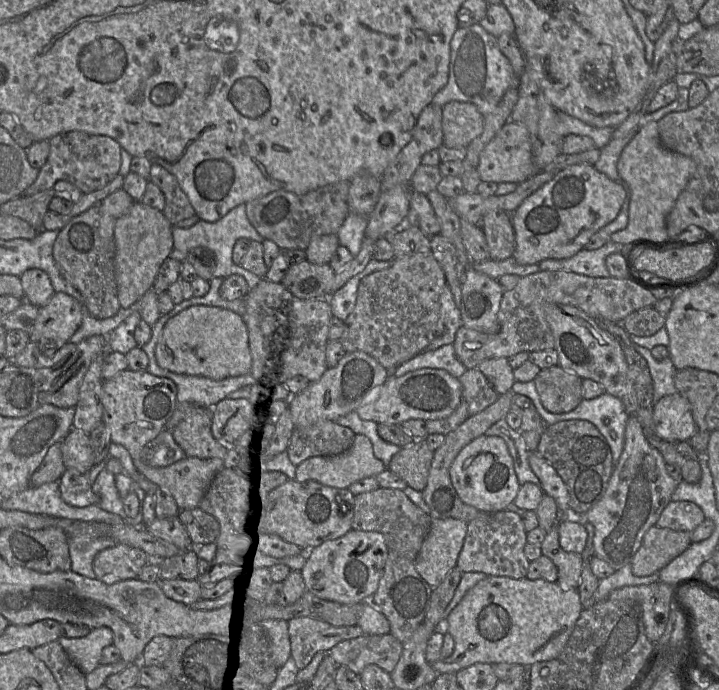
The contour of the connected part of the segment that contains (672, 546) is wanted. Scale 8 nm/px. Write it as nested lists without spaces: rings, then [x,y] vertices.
[[[652,526],[644,535],[641,546],[630,564],[635,576],[658,573],[691,543],[691,532]]]

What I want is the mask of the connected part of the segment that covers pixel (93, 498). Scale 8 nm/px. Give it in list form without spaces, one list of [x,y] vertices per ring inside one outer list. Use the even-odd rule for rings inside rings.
[[[65,469],[58,483],[61,498],[70,506],[84,508],[99,502],[99,497],[92,490],[92,484],[85,474]]]

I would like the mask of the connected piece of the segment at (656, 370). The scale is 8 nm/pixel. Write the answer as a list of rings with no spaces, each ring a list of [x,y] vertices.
[[[633,343],[634,349],[646,361],[653,382],[653,402],[657,402],[666,395],[674,394],[677,389],[674,385],[674,376],[677,372],[671,359],[655,359],[650,350]]]

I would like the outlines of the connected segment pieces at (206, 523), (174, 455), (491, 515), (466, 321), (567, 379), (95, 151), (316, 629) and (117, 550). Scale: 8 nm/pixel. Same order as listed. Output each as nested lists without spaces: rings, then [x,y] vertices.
[[[199,508],[181,510],[177,516],[185,526],[192,546],[215,544],[220,527],[213,516]]]
[[[162,430],[141,452],[143,461],[153,467],[166,467],[186,457],[170,431]]]
[[[508,510],[481,512],[467,523],[467,531],[457,558],[456,568],[462,573],[484,572],[489,576],[526,578],[530,565],[524,553],[526,543],[527,532],[520,515]]]
[[[469,265],[461,283],[462,326],[487,334],[500,329],[498,311],[504,293],[498,281]]]
[[[555,365],[541,369],[533,382],[543,407],[551,413],[563,414],[575,409],[584,399],[582,379]]]
[[[75,130],[60,133],[48,141],[50,152],[47,161],[39,169],[35,182],[21,195],[31,196],[44,190],[51,190],[59,180],[70,182],[86,194],[103,188],[120,173],[122,147],[109,136]]]
[[[311,617],[288,620],[291,656],[300,670],[308,666],[313,656],[328,652],[343,640],[363,635],[358,625],[334,626]]]
[[[124,544],[99,552],[93,561],[95,578],[107,585],[137,579],[149,556],[138,548]]]

